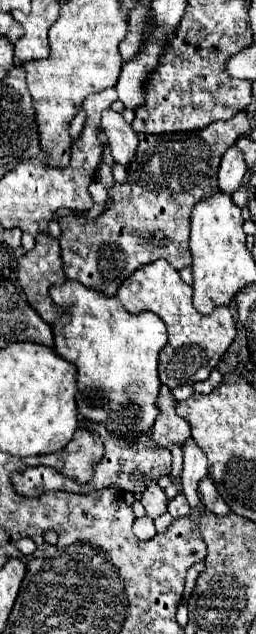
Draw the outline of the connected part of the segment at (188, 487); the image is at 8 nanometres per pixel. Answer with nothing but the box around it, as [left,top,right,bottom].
[181,438,207,522]

